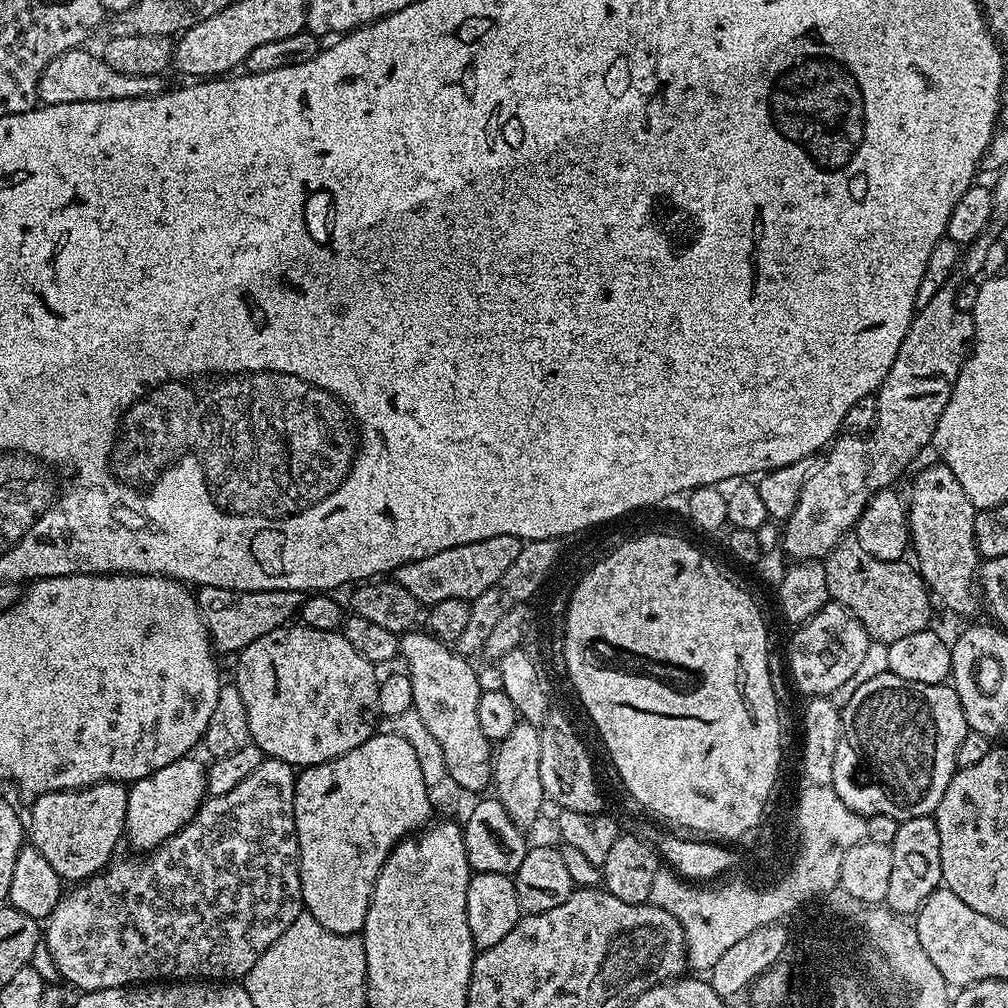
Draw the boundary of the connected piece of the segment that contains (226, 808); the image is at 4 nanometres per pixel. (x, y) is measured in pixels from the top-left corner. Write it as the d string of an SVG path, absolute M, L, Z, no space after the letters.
M266 758L258 766L258 770L254 770L250 778L238 782L238 786L230 790L230 794L208 796L193 820L184 828L179 828L159 848L151 849L147 854L137 855L140 856L137 860L117 859L87 882L77 883L73 887L76 888L73 892L65 891L58 906L54 906L54 910L47 918L48 929L45 927L42 932L43 943L45 945L48 943L48 956L65 981L60 980L65 985L73 984L74 987L80 988L81 993L85 993L104 992L107 988L126 988L137 982L164 982L169 978L175 978L177 981L199 978L201 981L236 982L247 977L254 962L258 962L264 951L305 911L300 885L300 843L296 837L294 818L296 777L293 765Z

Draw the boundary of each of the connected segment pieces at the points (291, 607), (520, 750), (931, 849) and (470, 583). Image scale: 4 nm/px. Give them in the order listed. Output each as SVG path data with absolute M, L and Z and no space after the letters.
M203 586L195 593L195 597L200 617L208 629L208 638L212 641L213 649L220 654L238 654L243 648L250 646L250 642L270 634L270 630L278 630L295 621L306 599L305 593L290 590L239 592L218 586Z
M518 722L514 730L510 730L510 734L506 734L506 738L495 745L492 781L496 788L495 799L506 806L506 814L510 814L514 826L528 830L535 820L541 819L545 794L542 786L542 738L537 725Z
M919 816L900 821L898 834L894 834L891 846L894 862L890 866L890 887L886 890L886 904L891 911L908 918L919 912L926 898L930 898L930 894L942 884L940 843L935 819L932 816Z
M495 536L469 544L459 544L453 548L442 550L438 554L430 554L426 558L418 558L414 562L406 562L398 566L394 579L402 590L410 590L421 605L431 606L438 602L446 602L446 598L474 601L482 590L490 590L507 568L518 558L521 540L516 536Z

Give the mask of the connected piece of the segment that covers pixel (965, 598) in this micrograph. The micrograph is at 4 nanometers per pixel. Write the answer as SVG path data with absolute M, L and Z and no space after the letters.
M937 462L929 468L924 468L916 476L912 484L912 493L907 493L908 505L908 535L910 548L916 551L915 567L921 578L928 585L928 591L937 601L940 600L952 612L960 616L972 616L978 608L978 569L982 564L982 557L974 542L974 518L978 509L972 505L970 498L966 498L966 490L954 478L954 474L948 469L947 464Z

